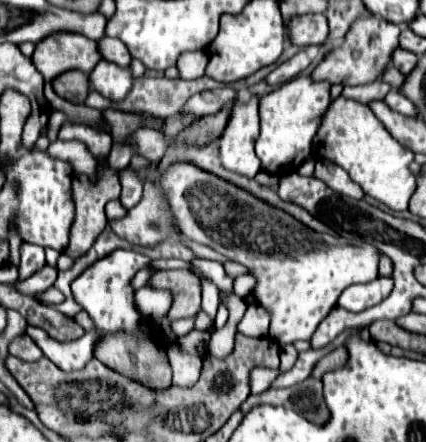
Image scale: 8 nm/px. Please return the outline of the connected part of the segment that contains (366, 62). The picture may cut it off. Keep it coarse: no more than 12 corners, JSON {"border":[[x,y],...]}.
{"border":[[358,18],[344,44],[312,72],[360,86],[382,78],[400,26]]}

